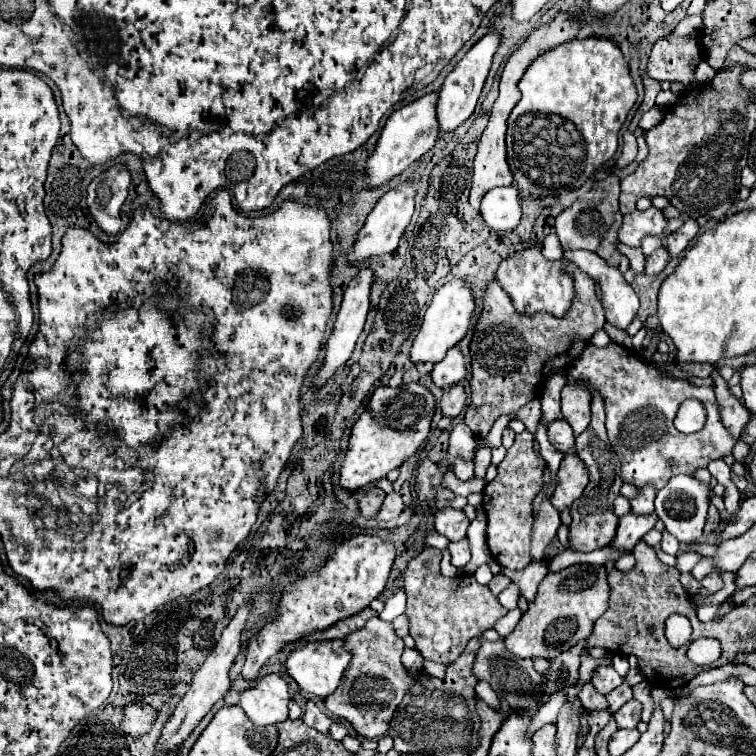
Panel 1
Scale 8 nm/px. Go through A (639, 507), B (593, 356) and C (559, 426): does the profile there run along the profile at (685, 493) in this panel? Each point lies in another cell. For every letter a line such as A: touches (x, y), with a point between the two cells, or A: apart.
A: touches (654, 501)
B: touches (672, 477)
C: apart

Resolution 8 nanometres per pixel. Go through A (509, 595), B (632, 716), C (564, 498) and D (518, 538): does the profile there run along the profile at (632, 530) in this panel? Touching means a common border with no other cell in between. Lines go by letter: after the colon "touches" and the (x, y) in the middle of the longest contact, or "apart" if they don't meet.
A: apart
B: apart
C: apart
D: apart

